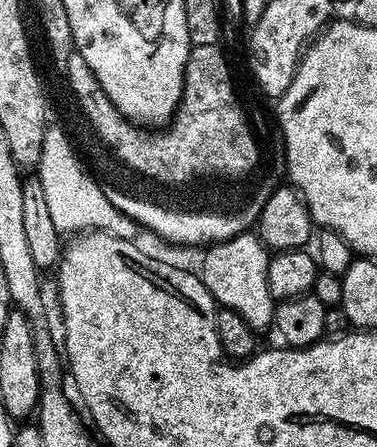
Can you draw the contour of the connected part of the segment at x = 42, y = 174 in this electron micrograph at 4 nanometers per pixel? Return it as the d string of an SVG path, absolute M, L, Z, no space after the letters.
M56 123L49 124L48 130L44 132L38 176L42 183L42 191L46 191L46 204L50 206L54 227L58 227L61 234L76 235L81 231L99 231L130 241L138 230L137 224L118 207L114 207L107 198L105 186L99 185L80 166L80 161L72 150L71 139L56 126Z

